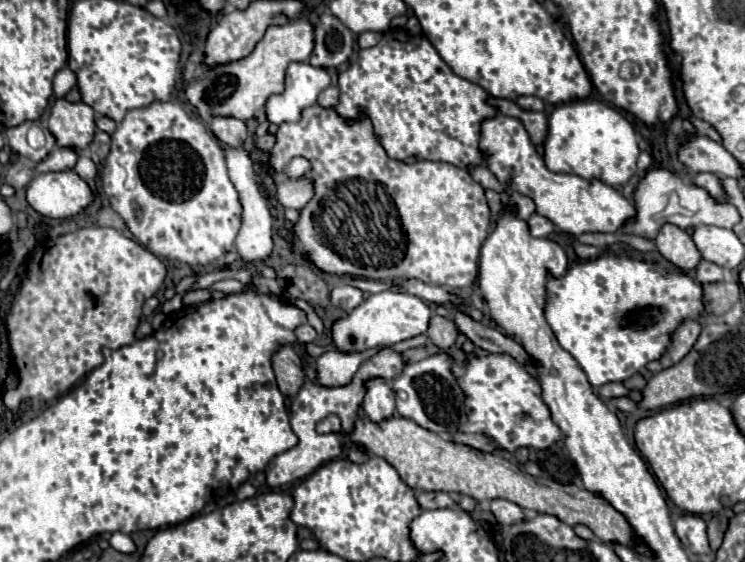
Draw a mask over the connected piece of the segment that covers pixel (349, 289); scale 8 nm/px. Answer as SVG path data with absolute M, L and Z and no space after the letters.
M340 285L330 291L330 303L344 311L352 311L364 301L364 293L352 285Z

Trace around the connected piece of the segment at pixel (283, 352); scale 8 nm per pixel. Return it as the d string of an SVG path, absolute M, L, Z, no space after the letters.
M284 345L274 357L272 357L272 367L276 373L276 381L278 381L278 389L294 399L296 391L300 391L302 383L304 383L304 369L302 369L302 361L296 355L296 351L290 345Z

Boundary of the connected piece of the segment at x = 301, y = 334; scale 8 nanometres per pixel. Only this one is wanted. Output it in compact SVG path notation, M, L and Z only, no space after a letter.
M300 325L296 329L296 337L300 343L312 343L316 339L316 331L312 325Z

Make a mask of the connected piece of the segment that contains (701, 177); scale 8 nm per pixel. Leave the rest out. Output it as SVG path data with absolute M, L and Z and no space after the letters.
M698 173L694 183L700 185L700 187L704 187L704 189L706 189L712 197L716 197L718 201L726 201L726 193L722 191L722 185L720 185L718 175L714 175L714 173Z

